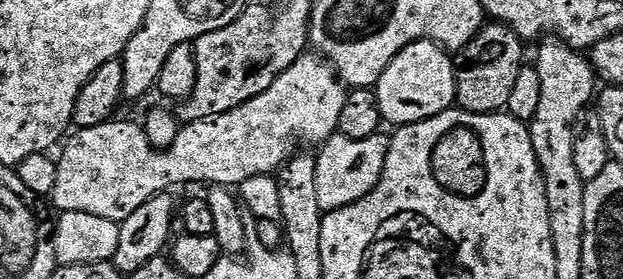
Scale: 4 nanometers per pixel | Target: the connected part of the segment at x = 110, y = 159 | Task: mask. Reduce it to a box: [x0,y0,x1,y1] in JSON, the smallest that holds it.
[52,53,347,225]

